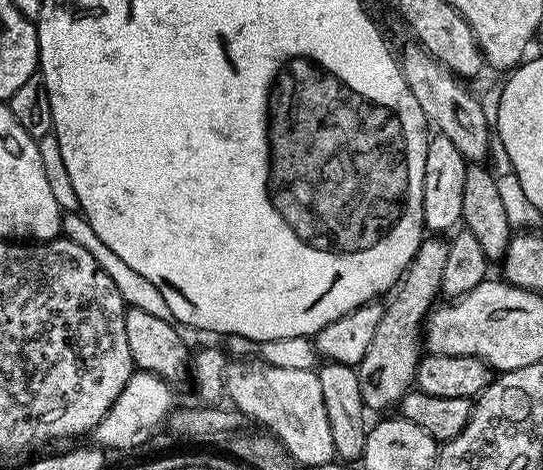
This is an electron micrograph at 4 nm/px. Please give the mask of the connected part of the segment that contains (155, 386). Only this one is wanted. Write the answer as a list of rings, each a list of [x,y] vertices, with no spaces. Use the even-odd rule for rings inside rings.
[[[135,371],[128,378],[128,386],[120,390],[120,398],[112,402],[108,414],[100,418],[100,422],[94,427],[92,436],[103,449],[109,448],[138,448],[146,444],[158,432],[158,427],[165,425],[175,411],[175,389],[166,381],[151,372]]]

